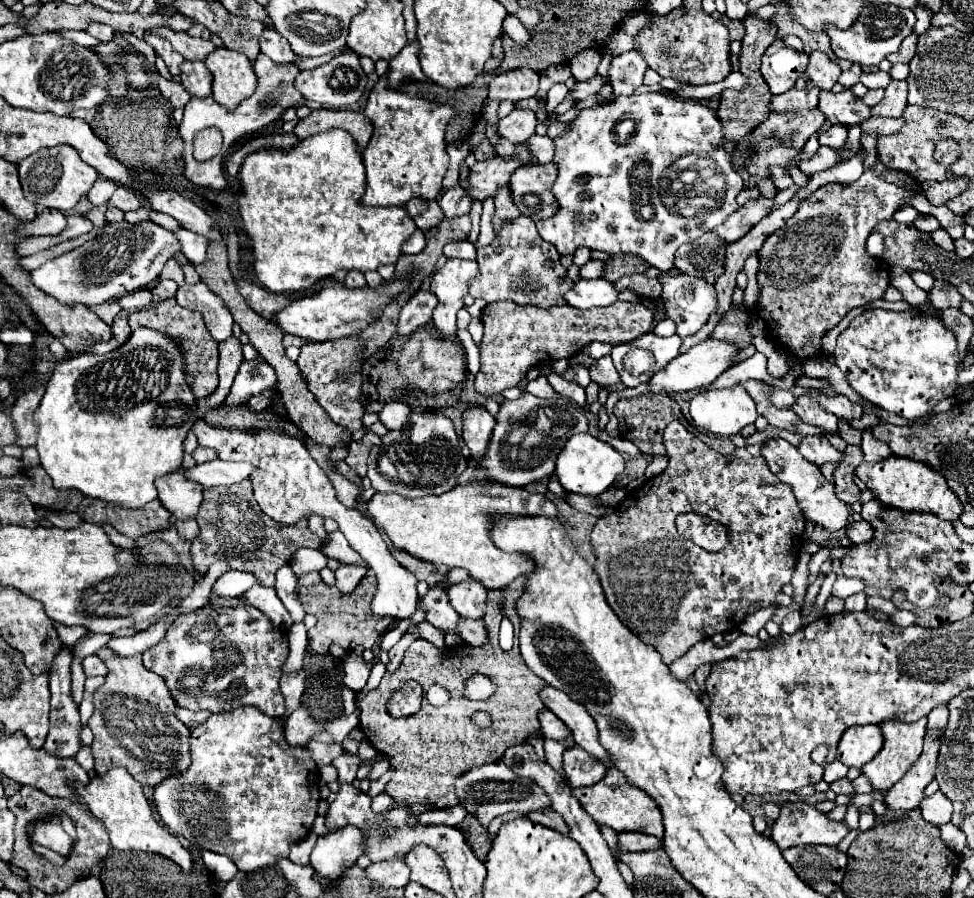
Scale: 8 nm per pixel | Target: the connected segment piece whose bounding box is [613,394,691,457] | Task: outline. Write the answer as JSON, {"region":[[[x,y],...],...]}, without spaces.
{"region":[[[663,394],[637,395],[631,399],[619,399],[617,405],[613,407],[613,415],[619,421],[619,435],[635,443],[643,455],[651,455],[651,457],[665,455],[663,431],[671,421],[681,421],[685,427],[691,427],[679,409],[679,403]]]}

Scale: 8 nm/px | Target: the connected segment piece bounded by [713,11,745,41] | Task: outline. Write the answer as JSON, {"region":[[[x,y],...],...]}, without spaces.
{"region":[[[713,13],[713,17],[717,19],[717,21],[721,21],[727,29],[729,29],[729,41],[741,41],[743,39],[743,35],[745,35],[745,25],[743,25],[743,21],[733,21],[733,19],[729,19],[727,15],[721,15],[721,13]]]}

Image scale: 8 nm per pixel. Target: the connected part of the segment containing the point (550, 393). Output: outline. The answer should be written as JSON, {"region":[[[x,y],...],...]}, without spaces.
{"region":[[[537,377],[535,381],[529,381],[527,385],[525,385],[525,391],[527,393],[531,393],[531,395],[537,395],[537,397],[555,397],[557,393],[553,391],[553,387],[547,383],[547,379],[545,377]]]}

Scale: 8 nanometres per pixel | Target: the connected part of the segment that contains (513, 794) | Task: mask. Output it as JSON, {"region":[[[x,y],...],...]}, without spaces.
{"region":[[[501,761],[489,765],[477,765],[459,775],[459,779],[455,781],[455,795],[459,799],[459,805],[463,805],[465,811],[481,823],[483,829],[487,829],[491,819],[509,811],[517,811],[527,817],[531,811],[551,807],[551,799],[545,795],[543,787],[539,787],[531,779],[513,775],[513,771],[509,771],[509,767],[505,767],[505,763]]]}

